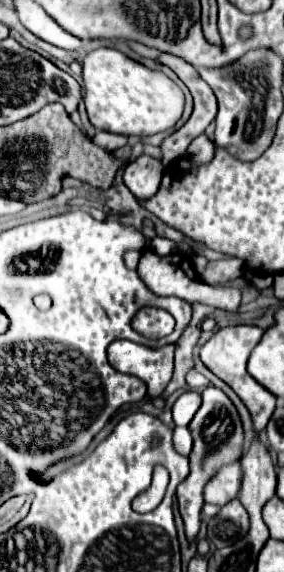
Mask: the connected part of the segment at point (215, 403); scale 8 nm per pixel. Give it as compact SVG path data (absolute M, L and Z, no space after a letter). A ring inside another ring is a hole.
M207 386L203 390L203 404L197 410L195 418L189 424L191 436L193 436L193 450L189 454L191 460L191 472L187 480L183 480L177 486L177 500L179 500L179 512L185 522L185 532L189 538L195 538L201 526L201 510L203 510L203 490L205 484L221 470L225 464L233 464L243 454L243 426L237 414L237 408L233 402L215 386Z

